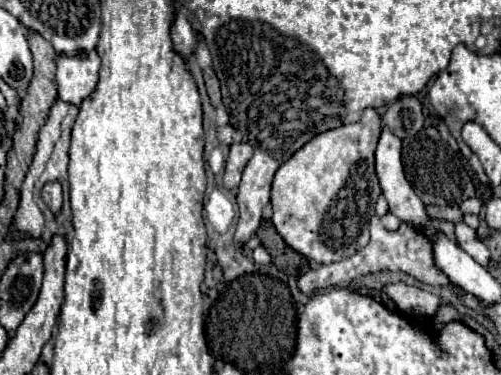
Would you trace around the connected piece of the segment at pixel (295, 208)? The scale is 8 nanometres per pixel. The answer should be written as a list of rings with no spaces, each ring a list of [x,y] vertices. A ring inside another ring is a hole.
[[[365,109],[357,123],[313,137],[277,169],[271,189],[271,221],[291,249],[317,263],[337,263],[369,243],[369,219],[381,195],[373,157],[379,135],[379,113]]]

